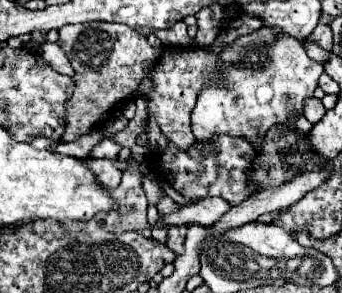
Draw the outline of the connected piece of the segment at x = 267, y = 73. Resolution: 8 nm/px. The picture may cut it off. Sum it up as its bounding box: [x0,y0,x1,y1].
[191,26,323,148]

